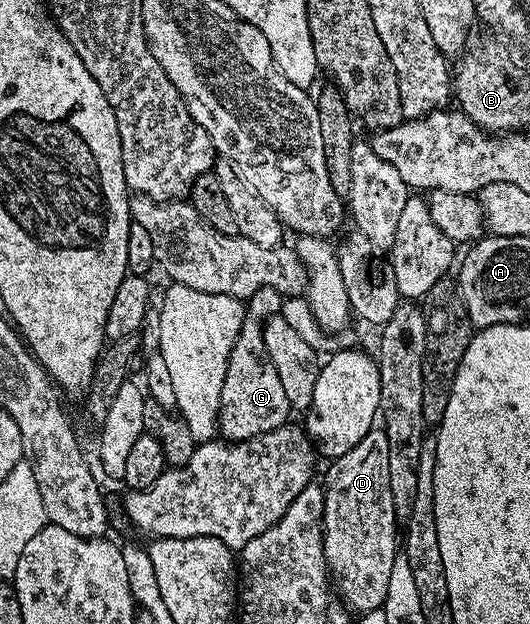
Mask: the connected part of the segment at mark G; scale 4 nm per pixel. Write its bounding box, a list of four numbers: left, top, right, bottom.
[218,287,292,442]

